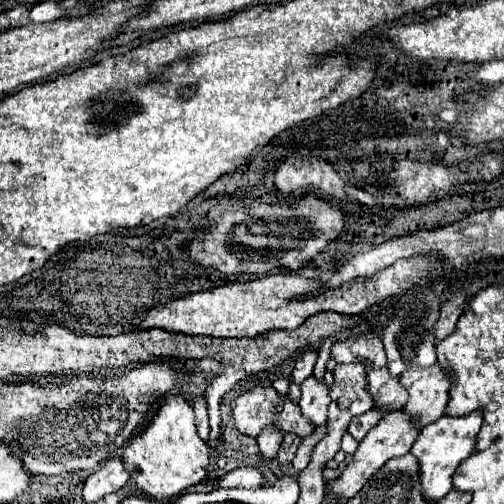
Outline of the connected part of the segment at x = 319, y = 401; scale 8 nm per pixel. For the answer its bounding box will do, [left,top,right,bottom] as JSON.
[298,376,330,428]

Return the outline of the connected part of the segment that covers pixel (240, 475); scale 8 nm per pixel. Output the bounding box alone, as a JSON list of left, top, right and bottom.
[204,468,266,490]

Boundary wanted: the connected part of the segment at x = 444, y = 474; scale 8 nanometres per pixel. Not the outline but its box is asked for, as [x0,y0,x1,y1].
[410,412,482,502]

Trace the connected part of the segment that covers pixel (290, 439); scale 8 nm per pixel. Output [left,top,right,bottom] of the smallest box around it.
[278,434,302,464]

